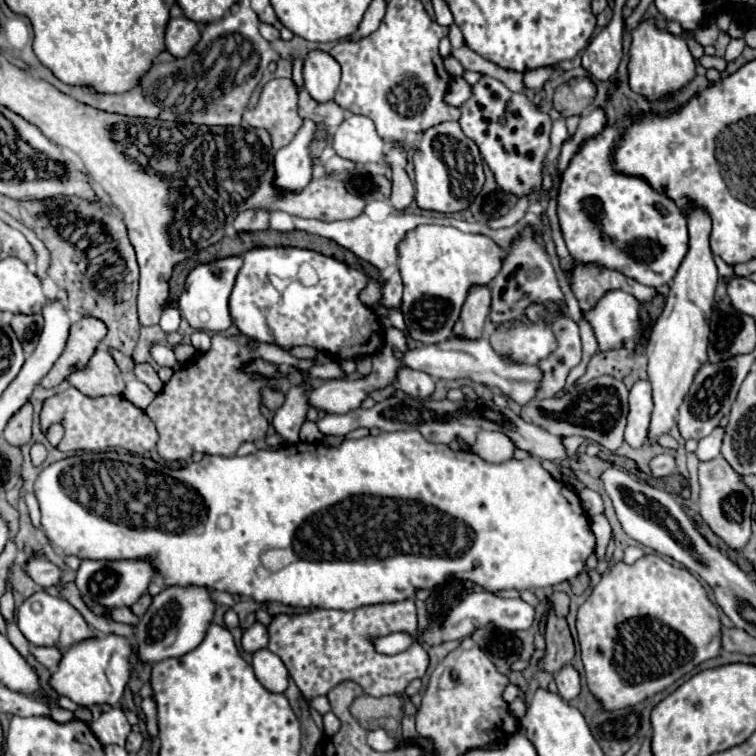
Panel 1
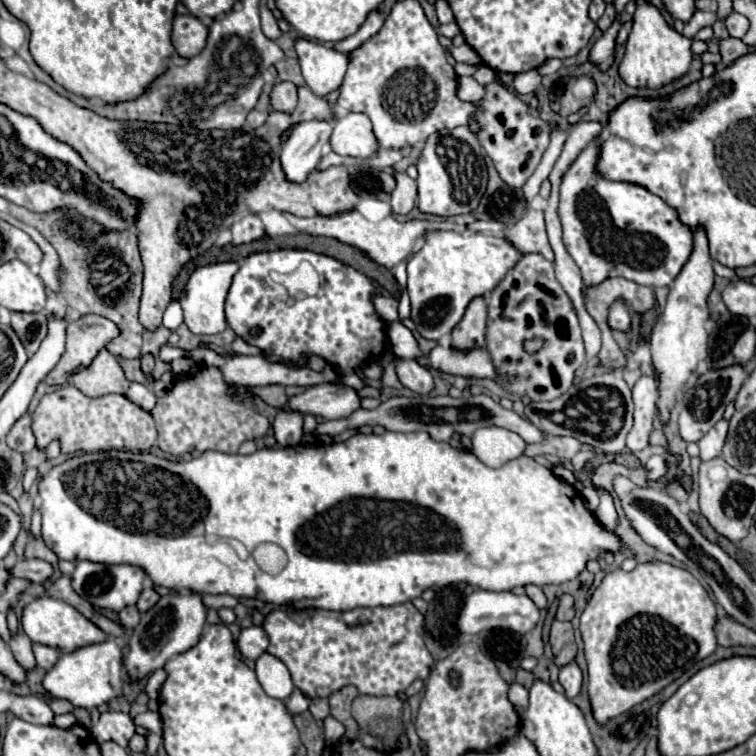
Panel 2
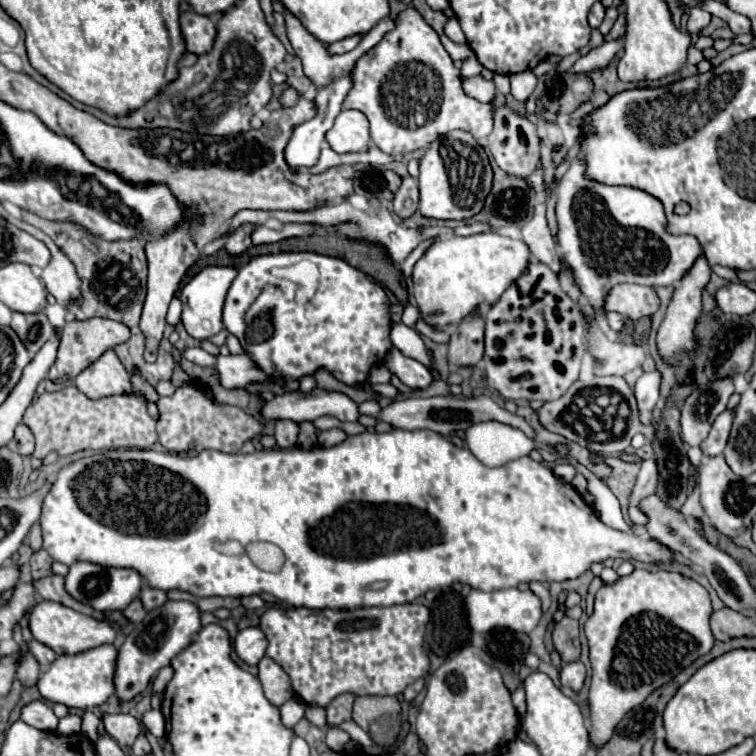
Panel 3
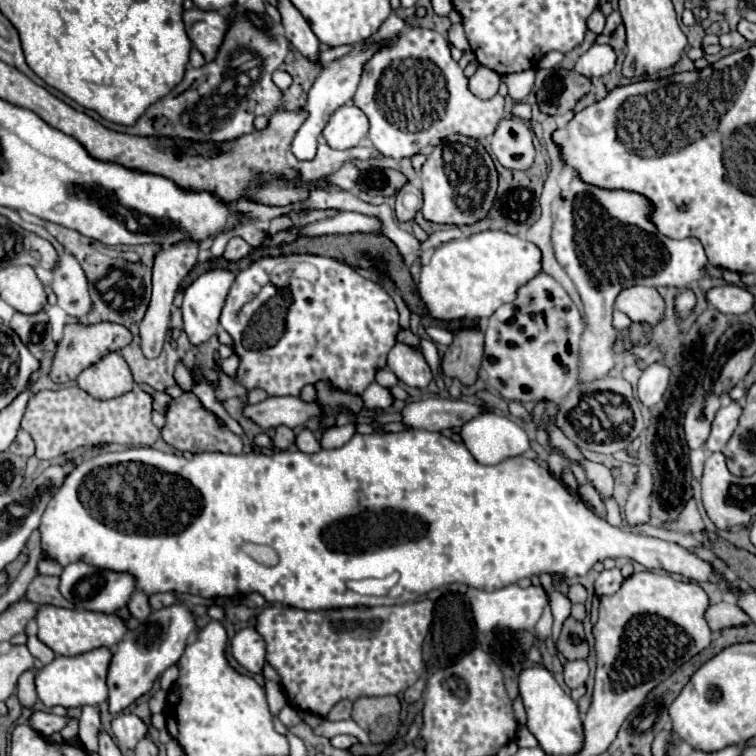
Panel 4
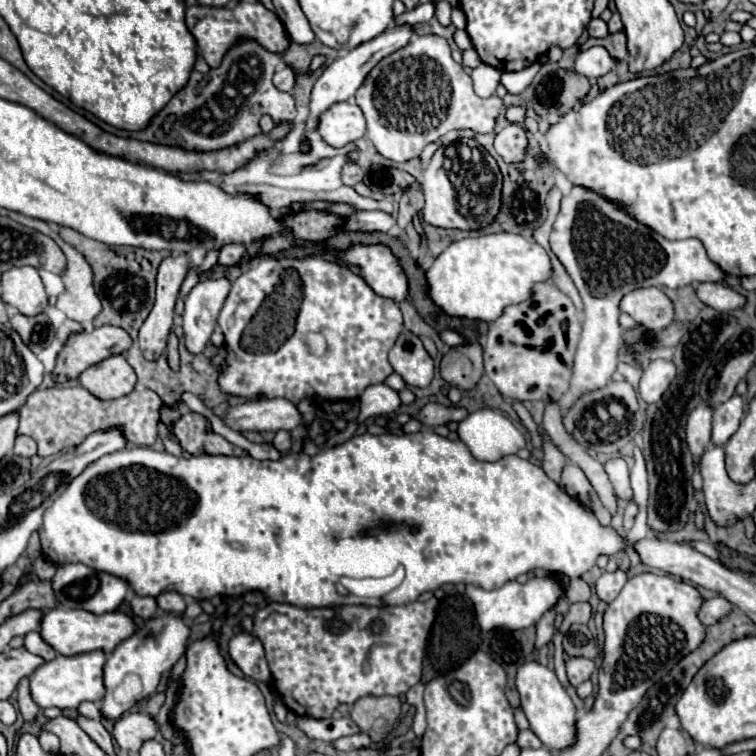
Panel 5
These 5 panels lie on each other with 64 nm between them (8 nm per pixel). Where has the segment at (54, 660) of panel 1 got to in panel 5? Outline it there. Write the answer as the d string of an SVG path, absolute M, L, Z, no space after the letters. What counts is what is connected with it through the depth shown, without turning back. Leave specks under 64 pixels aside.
M28 632L28 634L26 634L24 648L26 648L28 652L36 654L36 656L42 656L46 662L48 662L48 660L52 660L52 658L56 656L54 648L52 648L52 646L48 646L48 644L40 638L40 634L38 634L38 632Z

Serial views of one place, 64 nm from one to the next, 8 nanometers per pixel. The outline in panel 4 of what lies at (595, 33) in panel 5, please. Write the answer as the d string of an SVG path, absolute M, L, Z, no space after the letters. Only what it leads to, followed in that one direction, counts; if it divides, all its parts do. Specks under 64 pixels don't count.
M596 8L596 10L590 14L590 18L588 18L588 28L590 28L592 32L596 32L596 34L602 34L602 30L604 30L604 14L600 12L600 8Z

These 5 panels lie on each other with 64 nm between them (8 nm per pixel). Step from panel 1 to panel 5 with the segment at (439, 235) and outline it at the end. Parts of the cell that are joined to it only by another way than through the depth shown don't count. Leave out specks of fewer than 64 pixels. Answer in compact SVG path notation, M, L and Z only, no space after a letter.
M498 232L452 242L426 270L430 300L448 316L484 322L496 320L506 306L526 300L532 294L532 286L548 280L552 274L546 250L533 239Z

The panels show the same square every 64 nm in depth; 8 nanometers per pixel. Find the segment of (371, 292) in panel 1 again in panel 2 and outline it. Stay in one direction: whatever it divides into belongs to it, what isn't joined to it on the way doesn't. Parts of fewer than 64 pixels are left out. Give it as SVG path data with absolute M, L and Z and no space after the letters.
M374 296L372 298L372 304L376 308L376 312L380 314L380 318L384 322L392 322L398 318L398 302L392 298L392 296L386 296L386 298L380 298L380 296Z

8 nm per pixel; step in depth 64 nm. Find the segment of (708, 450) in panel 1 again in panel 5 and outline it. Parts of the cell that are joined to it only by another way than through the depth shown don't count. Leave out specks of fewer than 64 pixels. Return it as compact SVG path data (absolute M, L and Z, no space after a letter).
M732 396L728 402L716 406L712 420L712 444L724 446L728 438L736 432L742 416L744 416L744 400L740 396Z

